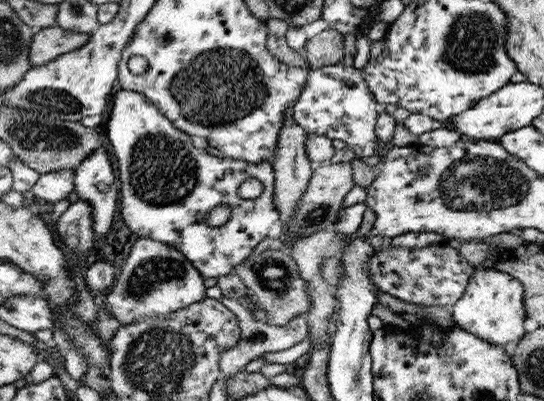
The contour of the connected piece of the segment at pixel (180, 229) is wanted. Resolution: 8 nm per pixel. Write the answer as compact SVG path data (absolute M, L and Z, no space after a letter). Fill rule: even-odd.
M117 90L113 110L105 126L119 160L119 179L124 183L121 193L125 223L139 238L161 241L181 251L204 278L219 278L234 273L232 269L250 257L256 245L280 219L280 214L274 207L275 170L272 162L250 163L231 157L212 157L206 150L192 147L188 134L177 128L155 103L137 91ZM250 177L256 177L262 182L262 194L256 199L242 199L238 195L238 187ZM218 206L228 206L231 209L230 219L220 227L208 225L205 220L207 213Z

